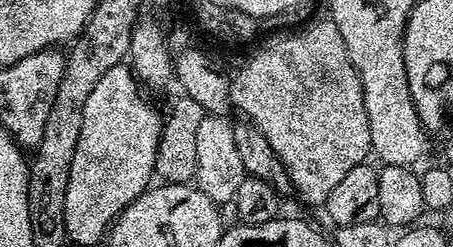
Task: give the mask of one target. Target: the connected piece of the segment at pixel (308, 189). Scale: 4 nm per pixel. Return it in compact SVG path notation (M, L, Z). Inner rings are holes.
M331 18L323 19L312 20L309 24L302 25L301 28L290 29L289 32L276 32L273 36L266 37L264 41L261 39L251 49L251 51L253 50L252 57L237 70L236 77L234 75L231 77L228 89L228 99L231 107L233 109L237 108L240 112L245 112L248 115L245 116L247 123L253 124L258 130L262 130L262 134L266 134L266 142L270 142L270 146L274 146L274 154L278 154L280 160L284 163L295 195L300 195L306 203L316 204L316 206L322 206L326 202L326 198L330 198L330 190L334 190L334 186L338 186L338 181L348 171L354 170L354 166L365 163L372 152L370 122L366 118L366 102L364 101L364 91L360 85L360 73L352 65L352 59L346 50L346 42L342 42L342 34L338 34L338 26L334 26Z

